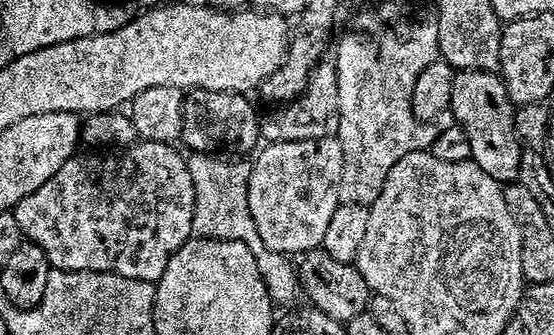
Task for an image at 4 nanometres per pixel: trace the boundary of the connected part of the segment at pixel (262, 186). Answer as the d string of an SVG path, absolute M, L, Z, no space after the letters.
M336 135L316 140L273 141L263 147L254 157L252 176L248 180L249 212L253 226L257 226L257 234L261 234L261 242L265 242L269 250L288 254L312 252L322 245L325 229L333 219L333 210L337 210L341 203L339 187L343 173L343 143Z

